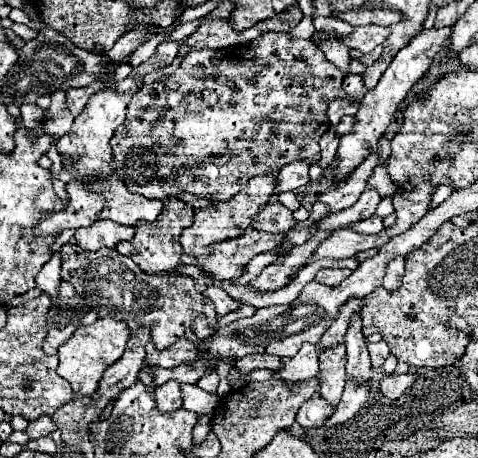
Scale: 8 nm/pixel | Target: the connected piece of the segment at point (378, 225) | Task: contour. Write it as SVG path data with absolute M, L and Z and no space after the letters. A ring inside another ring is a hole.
M374 214L374 216L366 218L366 220L358 220L358 222L350 224L348 228L352 228L354 232L360 232L360 234L376 234L376 232L380 232L384 226L382 226L382 218Z

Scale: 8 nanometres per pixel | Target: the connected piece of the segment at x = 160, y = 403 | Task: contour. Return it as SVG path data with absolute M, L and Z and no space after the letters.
M170 380L164 386L158 386L154 390L154 400L156 400L156 408L160 412L174 412L178 408L182 408L182 394L180 394L180 384Z

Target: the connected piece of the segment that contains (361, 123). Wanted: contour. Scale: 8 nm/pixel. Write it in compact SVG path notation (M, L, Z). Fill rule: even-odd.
M444 26L444 28L430 28L430 30L422 30L418 36L414 36L414 40L410 40L410 44L406 48L402 48L394 60L390 62L390 66L386 68L386 72L382 74L378 86L374 92L368 92L360 104L360 110L356 112L356 124L354 130L346 136L340 138L340 146L338 146L338 168L336 168L336 180L344 180L346 176L352 174L352 170L362 164L366 160L366 156L376 152L378 140L380 136L386 132L390 120L394 118L394 112L398 108L398 104L406 98L406 94L410 92L410 88L418 82L418 78L422 78L426 74L426 70L430 68L436 52L444 46L444 42L452 36L452 28Z

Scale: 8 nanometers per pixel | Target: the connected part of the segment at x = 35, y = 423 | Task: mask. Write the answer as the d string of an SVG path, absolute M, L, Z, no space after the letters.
M40 416L38 420L32 420L32 422L28 424L28 428L26 428L26 434L28 434L28 438L32 440L32 438L48 436L52 430L56 430L56 426L54 426L52 418L50 418L50 416Z

